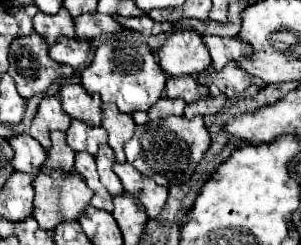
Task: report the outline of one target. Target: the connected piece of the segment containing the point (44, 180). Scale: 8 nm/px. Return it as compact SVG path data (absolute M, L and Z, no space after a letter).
M38 173L32 181L34 209L32 217L42 229L54 229L60 221L78 219L92 199L90 187L78 173Z

